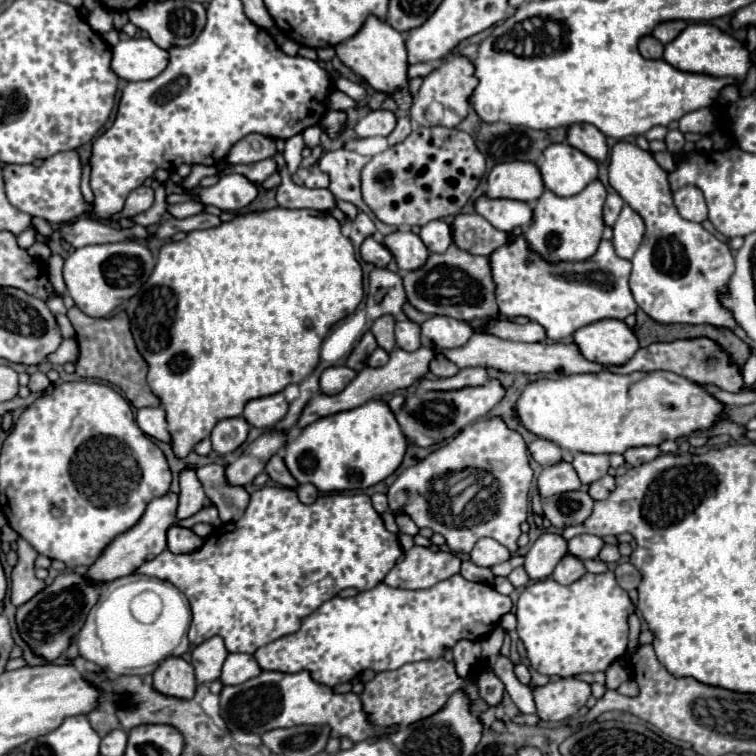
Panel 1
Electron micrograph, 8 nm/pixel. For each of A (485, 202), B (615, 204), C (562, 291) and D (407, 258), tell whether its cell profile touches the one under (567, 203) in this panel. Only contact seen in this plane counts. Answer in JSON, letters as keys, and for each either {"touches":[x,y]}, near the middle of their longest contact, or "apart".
{"A":{"touches":[532,215]},"B":{"touches":[602,210]},"C":{"touches":[560,260]},"D":"apart"}

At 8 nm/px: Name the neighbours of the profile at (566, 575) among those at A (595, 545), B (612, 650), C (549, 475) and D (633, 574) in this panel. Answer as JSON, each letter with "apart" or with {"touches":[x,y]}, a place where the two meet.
{"A":{"touches":[574,556]},"B":{"touches":[569,583]},"C":"apart","D":"apart"}

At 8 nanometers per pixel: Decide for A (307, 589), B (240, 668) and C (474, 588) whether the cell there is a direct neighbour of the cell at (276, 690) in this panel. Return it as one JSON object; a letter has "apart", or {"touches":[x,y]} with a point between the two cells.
{"A":"apart","B":{"touches":[243,681]},"C":{"touches":[300,671]}}

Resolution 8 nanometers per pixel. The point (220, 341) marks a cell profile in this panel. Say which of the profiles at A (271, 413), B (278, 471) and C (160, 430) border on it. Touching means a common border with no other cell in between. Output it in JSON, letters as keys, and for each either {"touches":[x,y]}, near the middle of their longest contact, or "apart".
{"A":{"touches":[258,397]},"B":"apart","C":{"touches":[167,423]}}

